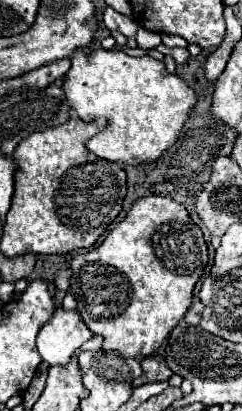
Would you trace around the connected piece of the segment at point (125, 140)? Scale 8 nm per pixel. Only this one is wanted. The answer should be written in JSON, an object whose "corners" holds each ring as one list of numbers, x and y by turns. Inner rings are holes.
{"corners":[[102,47,90,53,84,49,74,53,72,67,62,79,62,89,80,119,106,119,104,131,86,141,88,151,100,159,128,165,158,159,178,139,196,103,194,91,180,77,170,75,162,61,150,55,130,57,124,51]]}

